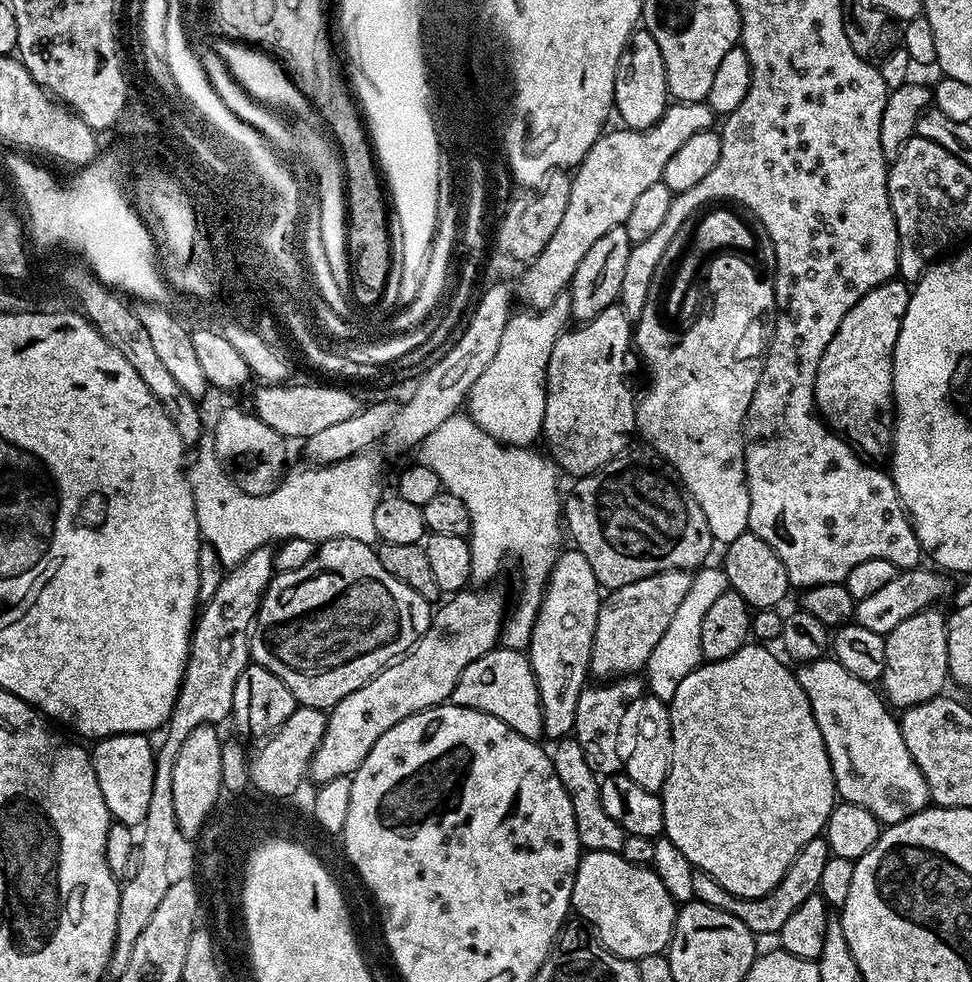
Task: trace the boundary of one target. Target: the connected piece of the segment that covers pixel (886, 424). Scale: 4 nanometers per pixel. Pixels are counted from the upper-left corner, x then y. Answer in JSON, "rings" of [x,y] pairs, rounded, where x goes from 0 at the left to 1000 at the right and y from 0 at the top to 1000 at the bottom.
{"rings":[[[925,283],[910,285],[899,295],[887,299],[887,303],[883,303],[883,308],[874,312],[870,324],[866,324],[858,344],[854,344],[842,369],[838,397],[843,416],[853,429],[860,430],[859,435],[864,437],[878,453],[889,455],[897,464],[905,464],[909,459],[913,461],[920,452],[920,437],[924,423],[920,352],[928,336],[928,324],[932,320],[935,300],[935,290]]]}

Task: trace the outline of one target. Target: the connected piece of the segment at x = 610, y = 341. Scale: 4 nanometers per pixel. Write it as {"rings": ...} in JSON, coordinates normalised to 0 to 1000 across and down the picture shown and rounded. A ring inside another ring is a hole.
{"rings":[[[637,312],[619,316],[611,324],[588,333],[576,339],[570,348],[570,356],[566,356],[559,443],[562,448],[564,444],[564,452],[568,455],[567,467],[579,480],[581,477],[588,487],[596,487],[616,481],[621,474],[633,468],[643,459],[650,443],[656,440],[656,399],[654,403],[650,396],[654,391],[656,363],[652,357],[651,327]]]}

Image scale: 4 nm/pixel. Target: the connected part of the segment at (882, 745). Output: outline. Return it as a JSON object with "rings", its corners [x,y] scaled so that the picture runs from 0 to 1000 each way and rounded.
{"rings":[[[858,670],[824,675],[819,693],[829,703],[829,711],[833,711],[858,784],[860,809],[867,818],[891,821],[909,841],[928,837],[956,822],[953,792],[949,792],[940,772],[936,772],[936,764],[932,764],[932,756],[928,756],[926,734],[894,693],[879,690]]]}

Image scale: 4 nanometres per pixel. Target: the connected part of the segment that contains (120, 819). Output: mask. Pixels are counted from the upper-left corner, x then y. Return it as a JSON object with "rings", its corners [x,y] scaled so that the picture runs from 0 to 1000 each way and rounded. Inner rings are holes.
{"rings":[[[122,745],[119,749],[109,749],[98,755],[99,763],[94,763],[97,788],[101,792],[101,804],[105,804],[105,814],[109,816],[109,825],[118,838],[139,844],[147,840],[154,820],[154,811],[158,803],[160,766],[158,758],[147,745]]]}

